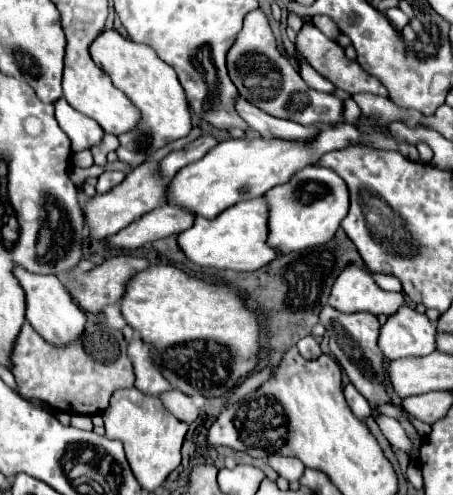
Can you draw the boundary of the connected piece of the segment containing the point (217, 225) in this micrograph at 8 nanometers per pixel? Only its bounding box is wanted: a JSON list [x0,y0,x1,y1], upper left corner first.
[178,198,278,272]

